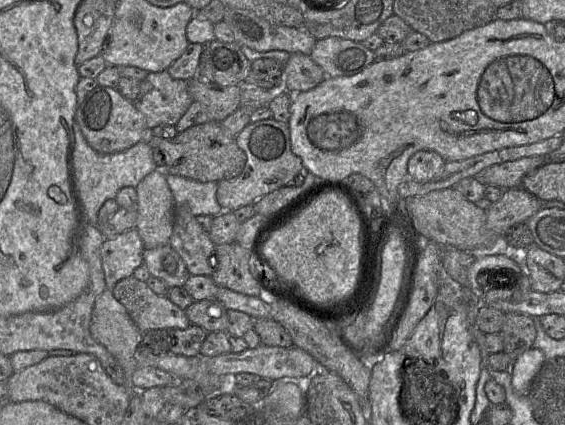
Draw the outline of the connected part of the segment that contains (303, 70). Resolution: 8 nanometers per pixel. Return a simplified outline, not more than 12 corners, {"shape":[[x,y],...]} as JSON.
{"shape":[[293,53],[283,83],[268,89],[270,100],[315,88],[323,70],[309,55]]}

